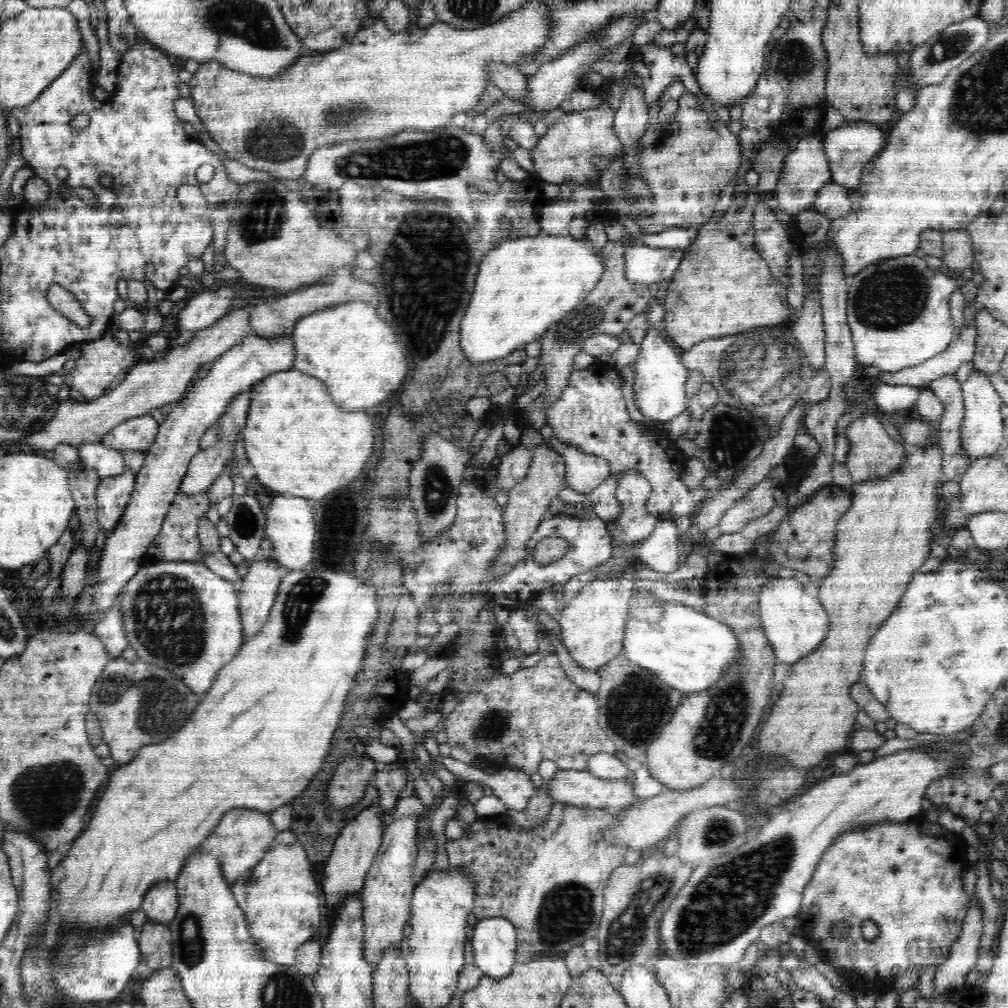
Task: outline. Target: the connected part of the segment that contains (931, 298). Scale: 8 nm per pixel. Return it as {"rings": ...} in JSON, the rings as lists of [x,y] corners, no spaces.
{"rings":[[[912,254],[878,260],[854,276],[848,276],[845,283],[848,288],[847,321],[858,362],[877,366],[881,372],[900,372],[904,367],[916,366],[939,355],[953,341],[954,325],[949,300],[959,281],[928,267],[923,258]]]}

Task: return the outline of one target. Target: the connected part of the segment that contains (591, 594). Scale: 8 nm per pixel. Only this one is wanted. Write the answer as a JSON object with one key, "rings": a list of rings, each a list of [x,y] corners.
{"rings":[[[634,568],[616,577],[601,577],[584,586],[558,614],[562,644],[580,668],[598,670],[623,653],[624,631],[629,604],[637,582]]]}

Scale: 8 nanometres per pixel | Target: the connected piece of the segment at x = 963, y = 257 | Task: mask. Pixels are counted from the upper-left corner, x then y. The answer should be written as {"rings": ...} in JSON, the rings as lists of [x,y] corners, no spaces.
{"rings":[[[967,230],[944,231],[943,263],[954,271],[963,271],[975,261],[971,237]]]}

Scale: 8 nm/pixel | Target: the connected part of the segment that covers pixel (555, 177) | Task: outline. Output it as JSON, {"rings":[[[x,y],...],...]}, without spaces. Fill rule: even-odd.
{"rings":[[[607,102],[600,108],[566,114],[560,118],[560,121],[548,127],[546,135],[530,151],[534,161],[533,174],[543,182],[563,186],[566,191],[574,190],[578,184],[594,188],[600,169],[592,163],[592,158],[620,158],[623,154],[623,145],[615,134],[614,118],[615,110]],[[568,180],[570,182],[566,182]]]}

